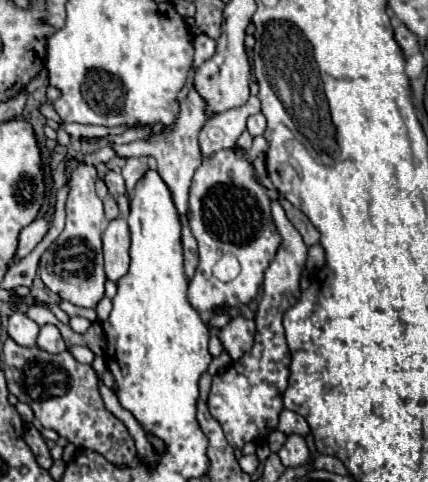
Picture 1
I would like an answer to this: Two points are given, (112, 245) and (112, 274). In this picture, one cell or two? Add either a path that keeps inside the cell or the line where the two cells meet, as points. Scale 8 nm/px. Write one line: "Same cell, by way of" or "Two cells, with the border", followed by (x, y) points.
Same cell, by way of (119, 257)

